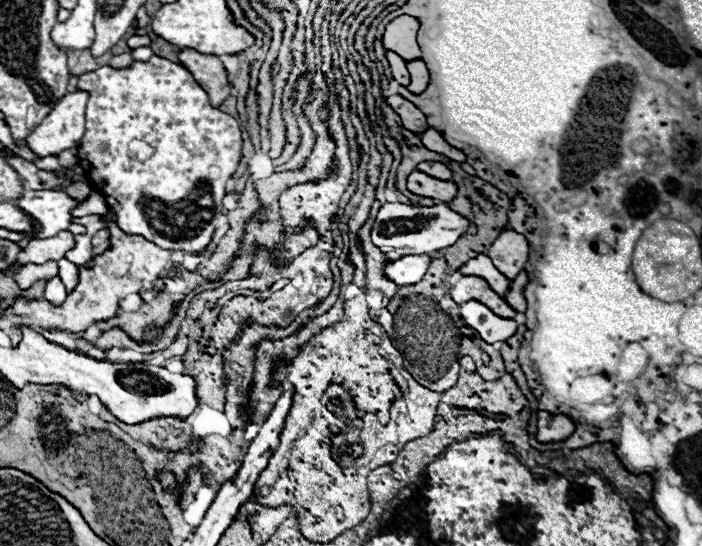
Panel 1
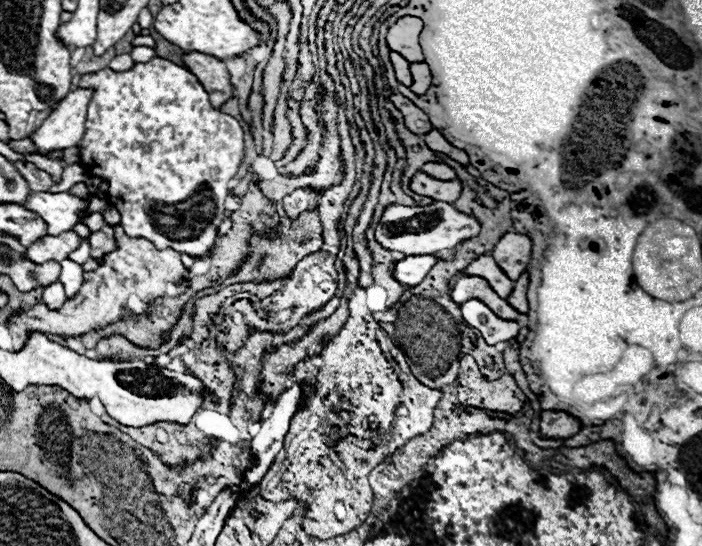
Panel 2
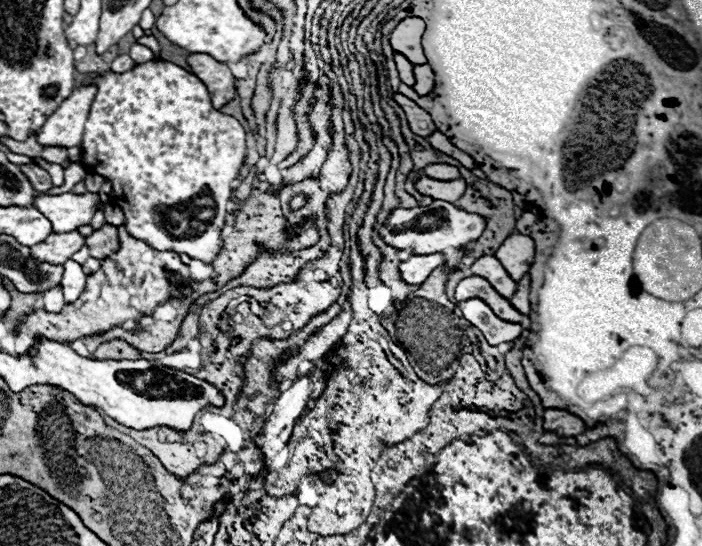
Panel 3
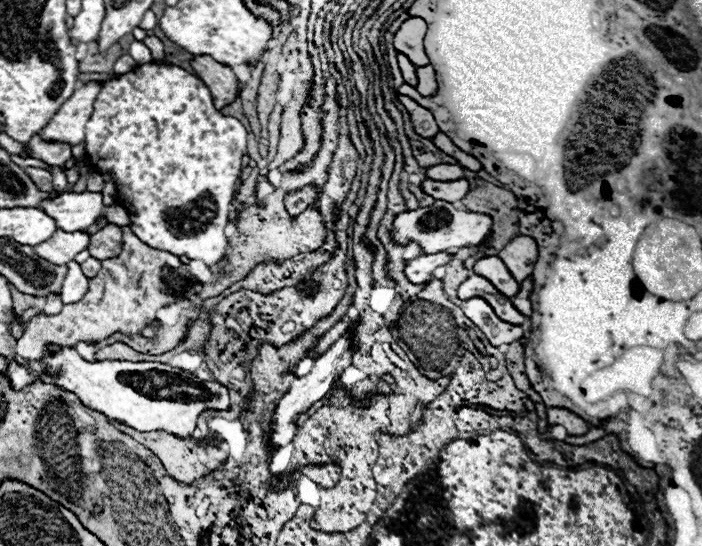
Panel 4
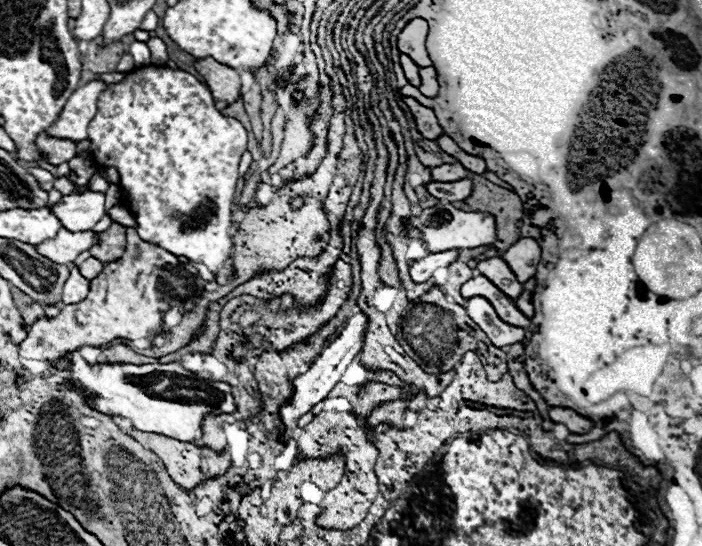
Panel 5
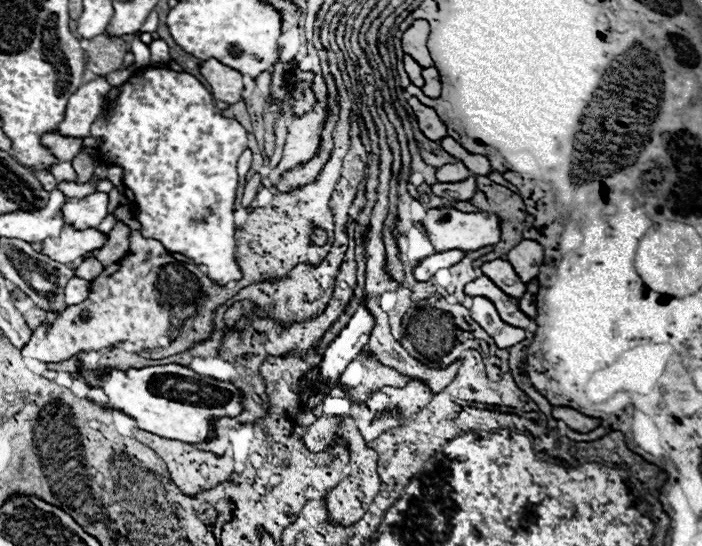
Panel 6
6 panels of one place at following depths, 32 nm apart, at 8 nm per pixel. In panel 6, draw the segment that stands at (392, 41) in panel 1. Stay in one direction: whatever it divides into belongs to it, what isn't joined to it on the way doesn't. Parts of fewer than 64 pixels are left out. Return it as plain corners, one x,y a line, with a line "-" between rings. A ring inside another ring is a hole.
414,20
412,26
402,34
402,50
412,56
422,68
428,68
428,64
434,66
430,52
426,48
426,40
430,34
430,26
426,20

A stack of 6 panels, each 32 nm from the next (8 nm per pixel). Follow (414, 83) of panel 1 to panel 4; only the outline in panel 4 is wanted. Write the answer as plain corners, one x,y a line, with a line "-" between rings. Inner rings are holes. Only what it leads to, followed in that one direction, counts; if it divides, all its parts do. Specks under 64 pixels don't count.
430,64
428,66
418,66
416,68
416,76
418,76
416,90
422,96
432,96
432,92
436,92
436,74
434,74
434,68

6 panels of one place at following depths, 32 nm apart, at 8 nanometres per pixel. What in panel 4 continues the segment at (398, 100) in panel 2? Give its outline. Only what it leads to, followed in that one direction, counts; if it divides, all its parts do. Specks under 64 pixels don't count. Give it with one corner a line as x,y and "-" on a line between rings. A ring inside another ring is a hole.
398,94
396,98
398,98
398,102
408,110
410,122
412,122
416,134
420,134
420,136
424,136
424,138
432,138
432,136
436,136
436,132
440,132
438,126
436,126
436,120
434,120
434,116
432,116
432,112
428,112
426,108
422,108
420,104
416,104
416,102
414,102
412,98
408,98
408,96

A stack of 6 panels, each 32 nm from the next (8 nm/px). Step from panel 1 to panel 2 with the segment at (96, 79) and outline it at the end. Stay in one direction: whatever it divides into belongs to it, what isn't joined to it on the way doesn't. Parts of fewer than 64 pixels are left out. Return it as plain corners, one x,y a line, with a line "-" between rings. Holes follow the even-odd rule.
158,56
150,62
136,62
124,72
102,68
84,74
78,88
94,90
86,114
86,132
80,140
80,164
90,176
108,182
108,204
120,212
124,232
146,238
156,248
206,256
216,242
216,232
208,230
220,224
220,212
224,216
228,182
234,178
244,156
244,130
240,122
210,106
208,92
192,72

